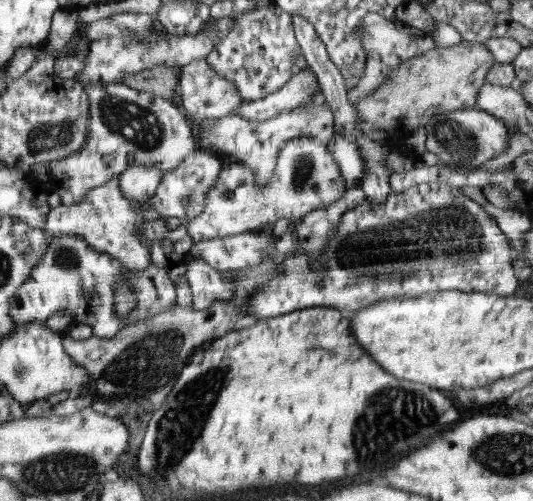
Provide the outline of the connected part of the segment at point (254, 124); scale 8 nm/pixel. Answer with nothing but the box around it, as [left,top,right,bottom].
[191,103,334,187]

